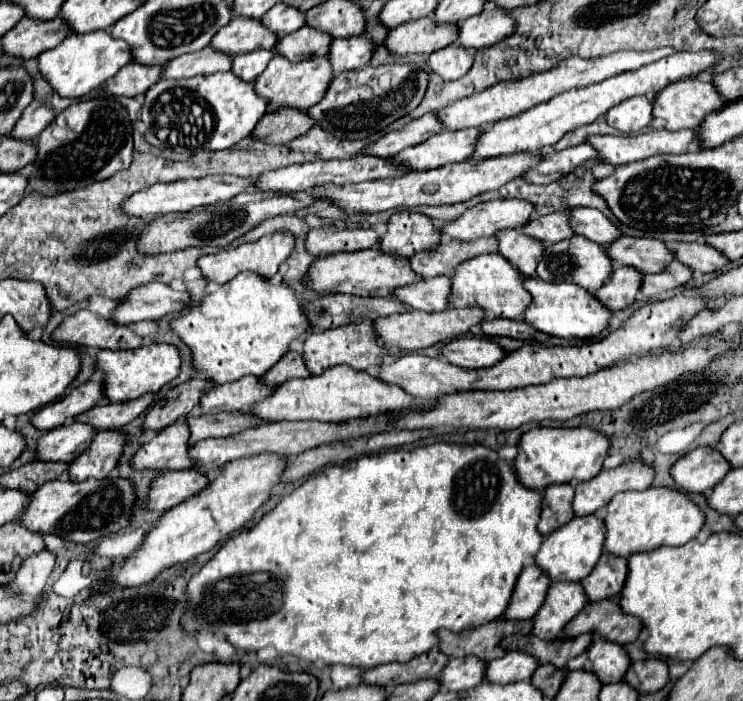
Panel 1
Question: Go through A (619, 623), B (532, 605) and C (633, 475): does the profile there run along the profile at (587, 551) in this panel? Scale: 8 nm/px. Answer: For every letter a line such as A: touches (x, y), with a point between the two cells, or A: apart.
A: apart
B: touches (542, 572)
C: touches (586, 515)

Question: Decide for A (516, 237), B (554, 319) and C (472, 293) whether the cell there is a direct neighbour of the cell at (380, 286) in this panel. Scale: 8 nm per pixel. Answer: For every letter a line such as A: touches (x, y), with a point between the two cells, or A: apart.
A: apart
B: apart
C: apart

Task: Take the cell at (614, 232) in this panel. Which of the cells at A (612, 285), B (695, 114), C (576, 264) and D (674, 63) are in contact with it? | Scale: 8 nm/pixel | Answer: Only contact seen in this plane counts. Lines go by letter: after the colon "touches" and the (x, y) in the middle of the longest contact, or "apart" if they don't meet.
A: apart
B: apart
C: touches (589, 239)
D: apart

